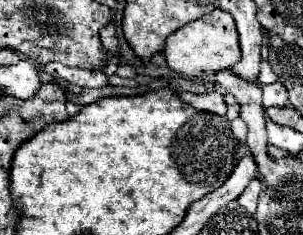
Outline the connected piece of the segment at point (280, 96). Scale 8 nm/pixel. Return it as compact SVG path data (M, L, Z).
M275 81L273 85L263 87L263 105L265 107L283 107L287 105L287 91L281 81Z

